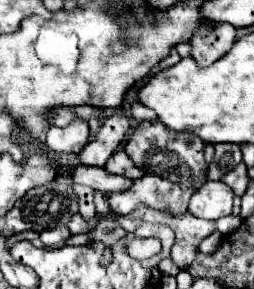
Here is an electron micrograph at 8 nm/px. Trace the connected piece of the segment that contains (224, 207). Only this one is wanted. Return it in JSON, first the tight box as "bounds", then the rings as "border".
{"bounds":[190,180,234,220],"border":[[[208,180],[194,198],[190,198],[190,212],[198,218],[206,220],[218,220],[222,216],[228,216],[232,212],[232,198],[234,192],[224,182],[212,182]]]}

